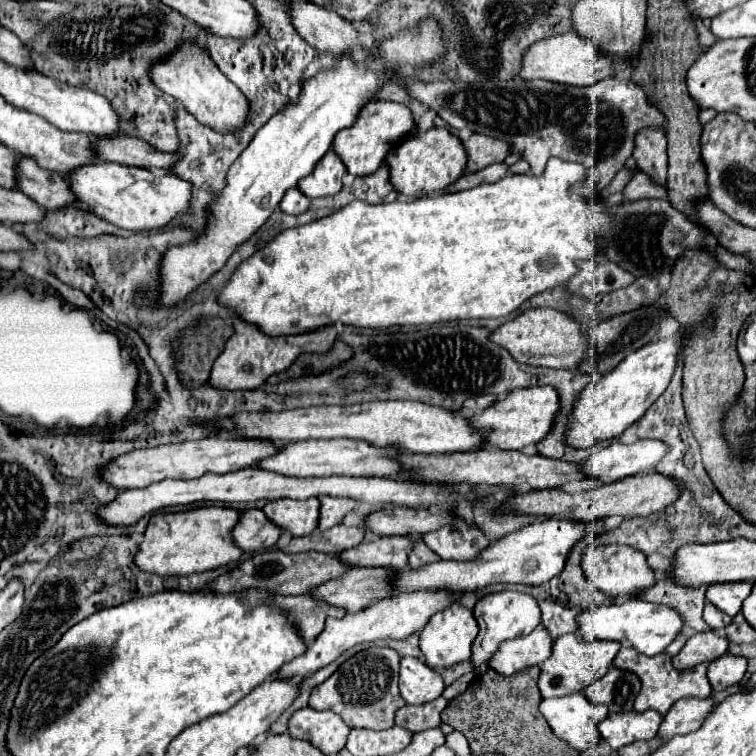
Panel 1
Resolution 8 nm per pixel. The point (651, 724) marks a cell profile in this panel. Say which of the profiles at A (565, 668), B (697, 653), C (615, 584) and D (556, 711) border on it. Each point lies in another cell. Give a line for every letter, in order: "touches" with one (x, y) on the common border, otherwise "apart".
A: apart
B: apart
C: apart
D: touches (598, 728)

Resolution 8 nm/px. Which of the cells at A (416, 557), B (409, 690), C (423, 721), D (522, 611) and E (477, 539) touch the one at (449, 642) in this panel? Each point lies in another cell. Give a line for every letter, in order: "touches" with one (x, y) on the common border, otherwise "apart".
A: apart
B: touches (429, 665)
C: apart
D: touches (476, 634)
E: apart

